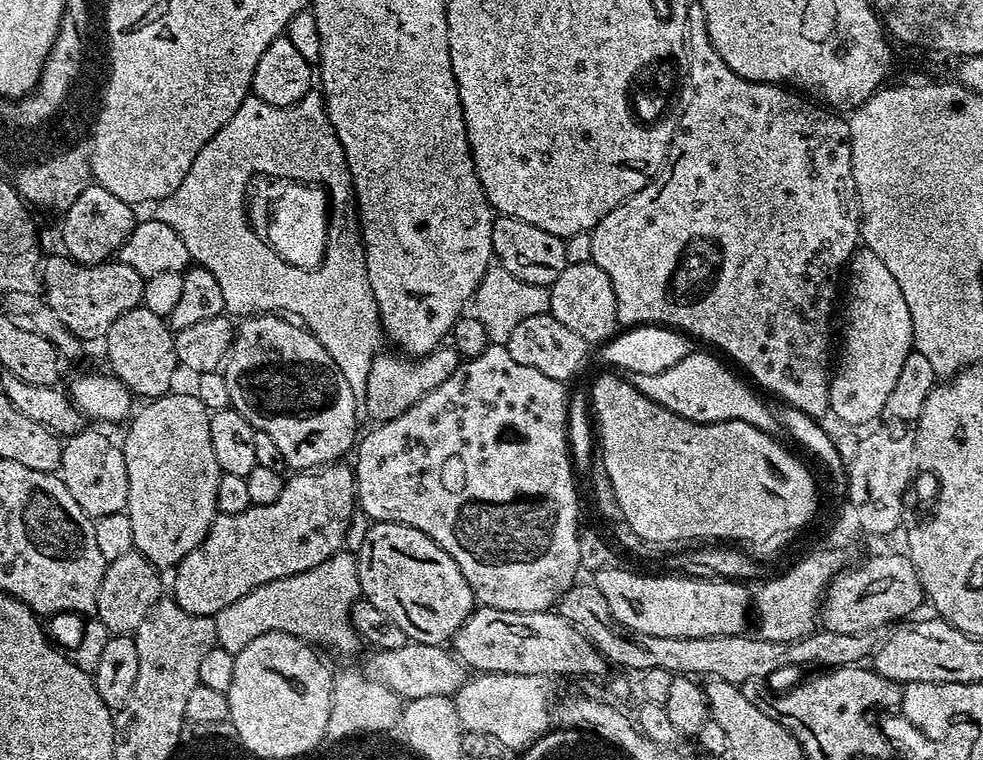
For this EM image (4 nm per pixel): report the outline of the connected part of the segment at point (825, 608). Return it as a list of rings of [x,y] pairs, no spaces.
[[[907,555],[872,556],[865,564],[851,568],[828,585],[822,601],[822,624],[829,632],[872,634],[877,631],[875,628],[887,629],[911,617],[911,612],[925,603],[924,587]]]

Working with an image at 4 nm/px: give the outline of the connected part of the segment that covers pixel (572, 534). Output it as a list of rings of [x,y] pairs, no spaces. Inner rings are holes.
[[[490,346],[480,357],[469,359],[442,386],[438,386],[428,396],[406,410],[398,418],[385,420],[375,425],[373,432],[359,437],[354,448],[354,471],[356,473],[356,499],[359,511],[369,516],[369,521],[398,522],[406,526],[414,526],[414,530],[422,530],[462,570],[466,582],[470,582],[475,603],[494,610],[514,610],[515,612],[546,612],[549,611],[565,592],[577,583],[576,572],[581,571],[579,562],[579,536],[582,529],[580,522],[580,496],[576,493],[573,459],[569,455],[568,425],[570,423],[569,399],[570,392],[565,385],[554,378],[546,378],[538,370],[530,366],[521,366],[510,358],[507,347]]]

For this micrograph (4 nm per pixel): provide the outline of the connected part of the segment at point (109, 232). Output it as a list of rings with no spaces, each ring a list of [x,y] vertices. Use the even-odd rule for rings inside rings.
[[[89,184],[62,214],[64,225],[60,228],[60,236],[64,239],[63,251],[79,264],[103,264],[111,261],[136,228],[138,216],[132,212],[135,212],[133,205],[122,202],[118,194],[110,194],[110,190],[101,184]]]

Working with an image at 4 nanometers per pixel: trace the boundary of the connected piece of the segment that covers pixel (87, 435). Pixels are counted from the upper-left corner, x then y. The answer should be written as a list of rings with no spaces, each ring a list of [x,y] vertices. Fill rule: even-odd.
[[[87,430],[78,431],[73,436],[67,437],[63,441],[63,446],[58,475],[63,480],[66,490],[70,490],[74,502],[78,502],[78,506],[82,506],[82,510],[86,510],[86,514],[93,518],[125,511],[128,507],[128,479],[123,447],[100,432],[87,432]]]

